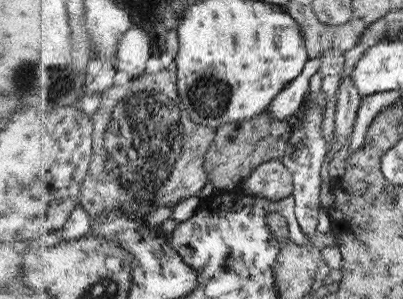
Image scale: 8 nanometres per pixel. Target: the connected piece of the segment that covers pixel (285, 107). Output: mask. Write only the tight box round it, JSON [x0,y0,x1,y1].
[267,60,318,120]

